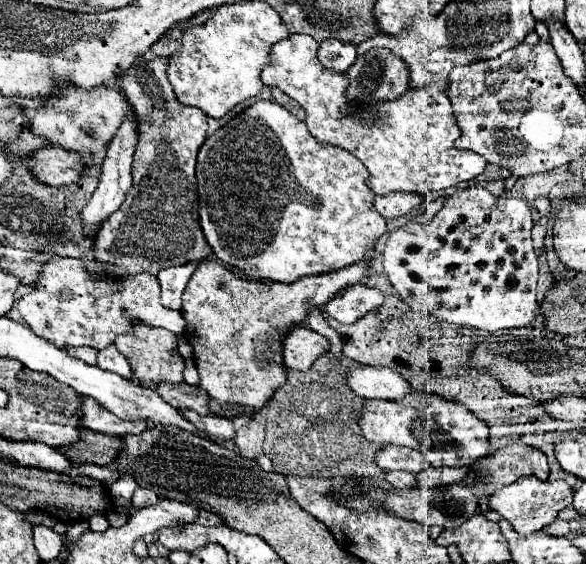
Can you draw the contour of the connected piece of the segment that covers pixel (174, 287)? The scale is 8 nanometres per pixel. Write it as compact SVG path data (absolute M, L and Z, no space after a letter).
M180 265L180 267L166 267L158 273L158 283L162 287L160 301L168 309L180 310L182 305L182 293L190 277L194 275L198 265Z

